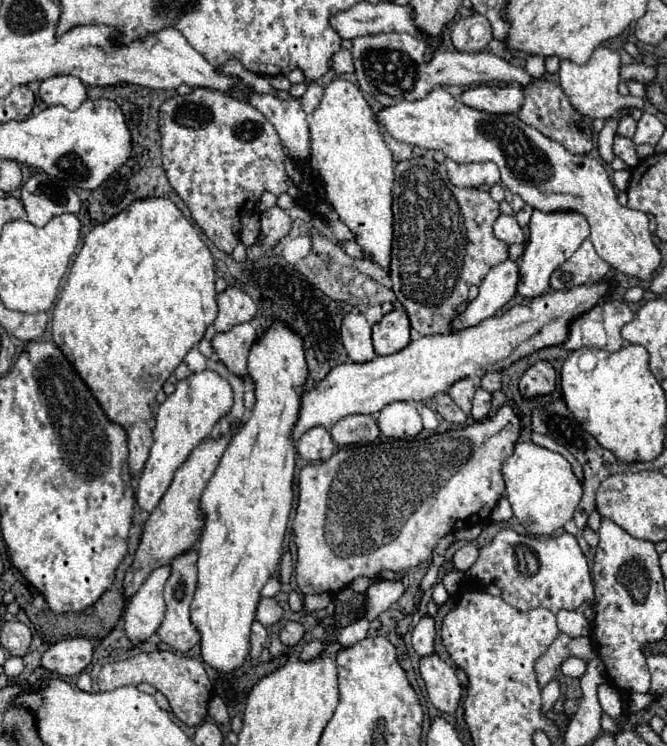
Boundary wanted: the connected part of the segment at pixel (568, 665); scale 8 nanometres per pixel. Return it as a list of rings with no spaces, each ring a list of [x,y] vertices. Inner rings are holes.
[[[575,656],[567,658],[567,660],[561,664],[561,672],[563,672],[565,676],[571,676],[571,678],[581,678],[581,676],[585,674],[585,670],[587,670],[587,662],[581,660],[581,658],[575,658]]]

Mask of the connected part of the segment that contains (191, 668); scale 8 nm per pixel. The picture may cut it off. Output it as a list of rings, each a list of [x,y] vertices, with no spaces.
[[[171,650],[165,652],[147,652],[137,654],[127,660],[105,664],[99,672],[99,690],[115,690],[121,686],[137,686],[147,682],[155,686],[171,704],[173,714],[187,726],[199,726],[207,718],[207,702],[211,698],[211,680],[201,664],[201,660],[193,656],[179,656]]]

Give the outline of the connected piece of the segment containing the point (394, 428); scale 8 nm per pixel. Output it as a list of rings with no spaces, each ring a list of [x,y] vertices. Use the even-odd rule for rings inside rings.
[[[395,402],[381,410],[379,414],[379,430],[389,438],[415,438],[423,430],[421,414],[409,402]]]

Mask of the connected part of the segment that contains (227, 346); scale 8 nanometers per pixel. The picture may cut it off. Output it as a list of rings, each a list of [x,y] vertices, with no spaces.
[[[245,322],[237,324],[235,328],[223,334],[215,334],[211,338],[211,346],[229,372],[247,378],[247,354],[255,338],[257,338],[255,328],[249,322]]]

